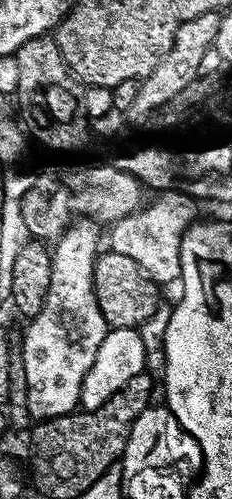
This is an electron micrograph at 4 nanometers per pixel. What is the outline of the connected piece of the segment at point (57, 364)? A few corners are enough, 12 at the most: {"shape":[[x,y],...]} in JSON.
{"shape":[[101,227],[55,239],[44,307],[24,330],[28,410],[80,406],[110,329],[94,288]]}

